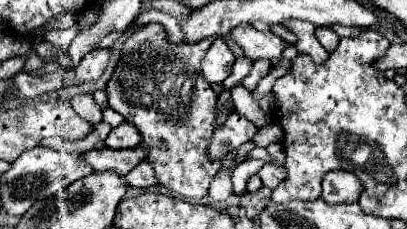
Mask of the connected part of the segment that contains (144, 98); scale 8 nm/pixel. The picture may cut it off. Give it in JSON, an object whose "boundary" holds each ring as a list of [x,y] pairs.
{"boundary":[[[160,22],[144,24],[120,46],[120,62],[106,84],[108,106],[120,112],[126,122],[134,124],[142,140],[150,144],[148,162],[156,170],[160,184],[188,200],[204,198],[222,166],[206,156],[206,146],[216,128],[216,92],[200,72],[202,56],[216,38],[220,36],[210,36],[196,44],[172,44],[166,40],[166,30]]]}

